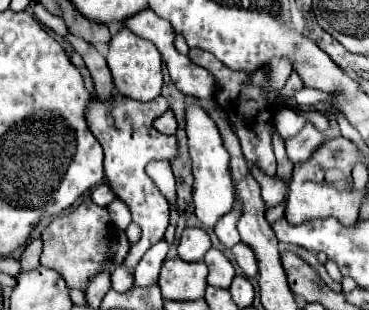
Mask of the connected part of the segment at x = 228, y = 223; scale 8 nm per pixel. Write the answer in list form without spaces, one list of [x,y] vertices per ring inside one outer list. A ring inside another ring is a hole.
[[[235,198],[235,204],[231,208],[231,212],[227,212],[217,224],[215,224],[215,234],[219,236],[219,240],[223,242],[225,248],[233,248],[241,238],[237,232],[237,220],[241,218],[241,202]]]

